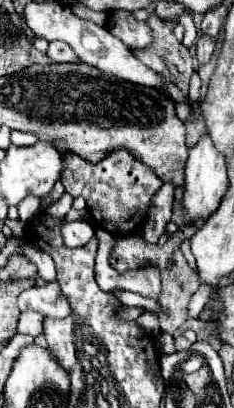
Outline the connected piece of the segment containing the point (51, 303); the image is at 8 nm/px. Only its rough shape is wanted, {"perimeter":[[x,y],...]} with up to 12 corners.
{"perimeter":[[57,281],[25,289],[21,311],[37,311],[47,319],[71,313]]}

